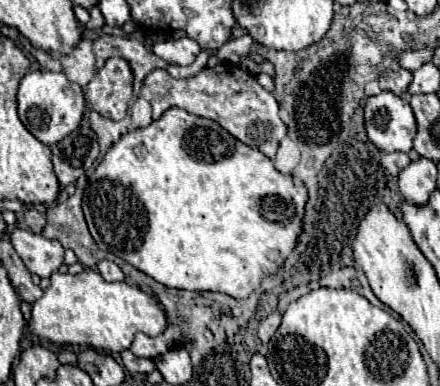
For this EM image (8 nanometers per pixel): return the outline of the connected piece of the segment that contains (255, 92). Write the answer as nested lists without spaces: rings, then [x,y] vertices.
[[[216,65],[214,69],[202,69],[198,75],[188,79],[174,79],[166,69],[152,71],[142,85],[142,97],[152,105],[154,119],[162,117],[170,107],[180,107],[192,115],[216,121],[232,137],[242,143],[262,151],[266,157],[274,159],[278,143],[286,135],[286,125],[278,117],[278,101],[270,91],[266,91],[252,73],[238,65]]]

